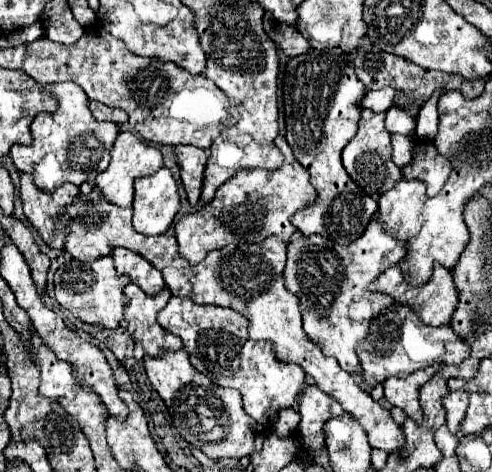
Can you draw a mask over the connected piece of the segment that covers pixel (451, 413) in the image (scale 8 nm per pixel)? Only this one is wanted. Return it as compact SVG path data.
M451 390L447 396L443 396L443 406L447 406L447 424L451 430L455 430L455 434L459 434L459 422L467 410L467 398L469 394L465 390Z

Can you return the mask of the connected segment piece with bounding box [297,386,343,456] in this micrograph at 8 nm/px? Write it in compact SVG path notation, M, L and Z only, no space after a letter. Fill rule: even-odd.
M307 386L299 398L299 414L301 422L297 426L297 436L303 442L303 454L313 456L325 444L323 424L329 418L343 414L343 408L317 386Z

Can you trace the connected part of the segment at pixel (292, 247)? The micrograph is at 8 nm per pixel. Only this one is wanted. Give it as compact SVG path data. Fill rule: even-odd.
M371 220L363 236L347 246L335 244L325 236L301 238L287 246L285 282L299 298L303 330L325 356L337 358L339 366L349 374L361 368L357 346L367 338L371 320L395 304L391 296L369 290L369 284L387 266L405 258L405 254L407 242L401 242L387 232L379 220Z

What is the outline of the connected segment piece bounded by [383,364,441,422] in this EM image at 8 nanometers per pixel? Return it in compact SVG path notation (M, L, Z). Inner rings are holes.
M433 364L429 368L417 370L407 378L389 378L383 382L384 398L393 406L401 408L411 420L421 422L423 412L419 406L419 388L425 386L433 374L441 370L441 364Z

